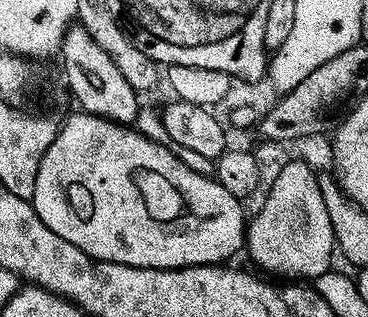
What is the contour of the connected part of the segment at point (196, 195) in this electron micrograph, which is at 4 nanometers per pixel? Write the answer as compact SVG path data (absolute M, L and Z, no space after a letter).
M74 111L74 114L65 122L61 122L58 134L52 139L48 151L44 151L44 159L40 159L40 171L36 171L36 191L34 192L33 207L36 215L60 239L68 239L72 247L80 247L93 260L107 261L108 263L120 263L137 269L187 269L190 265L217 265L229 262L233 253L242 253L246 244L246 227L248 224L248 213L242 210L243 202L232 191L224 191L224 187L213 176L205 177L197 173L190 165L185 165L179 154L173 148L165 149L167 146L161 141L153 141L146 138L144 134L130 125L120 125L116 121L109 121L107 117L97 117L91 113Z

